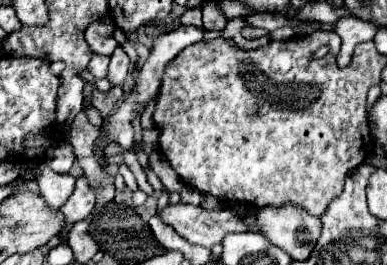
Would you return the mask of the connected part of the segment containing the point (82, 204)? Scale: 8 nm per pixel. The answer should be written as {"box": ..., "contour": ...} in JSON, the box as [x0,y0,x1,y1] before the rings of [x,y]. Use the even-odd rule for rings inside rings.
{"box":[61,175,95,227],"contour":[[[83,175],[77,179],[73,195],[61,207],[61,211],[67,215],[67,227],[73,227],[77,221],[83,221],[93,207],[95,207],[95,189],[91,187],[89,179]]]}

